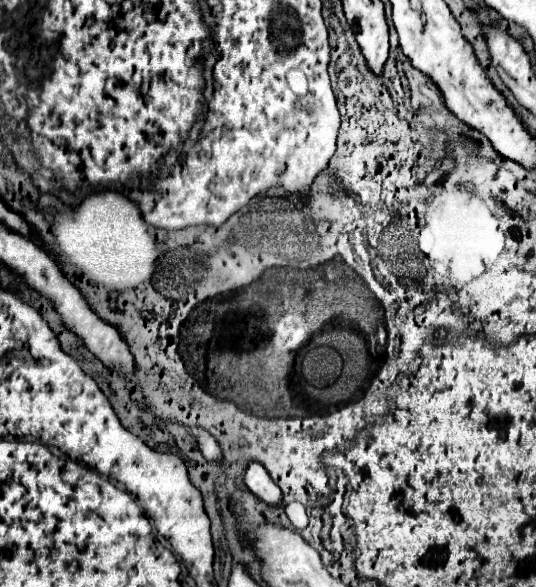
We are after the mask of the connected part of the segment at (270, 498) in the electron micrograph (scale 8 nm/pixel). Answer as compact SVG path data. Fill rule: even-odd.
M252 462L248 468L246 468L246 486L260 498L264 500L266 504L280 504L282 502L282 492L280 488L270 480L268 472L264 470L262 464L258 462Z

